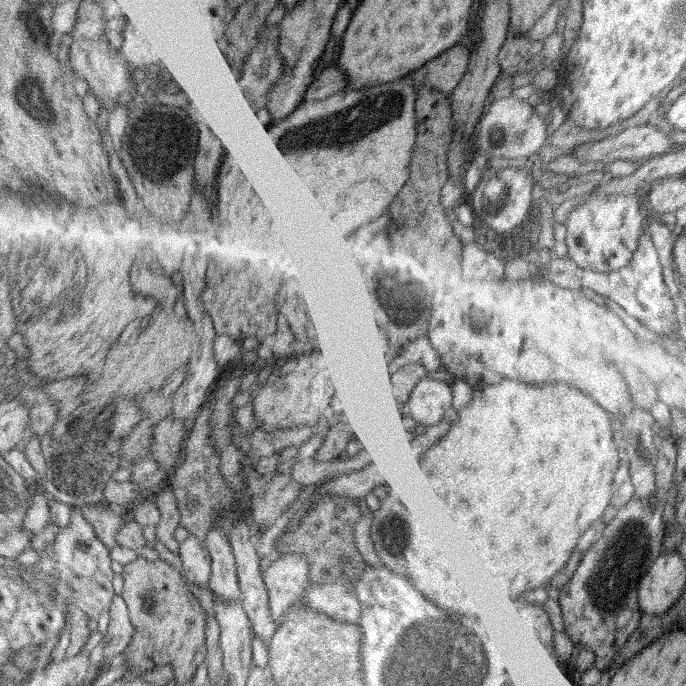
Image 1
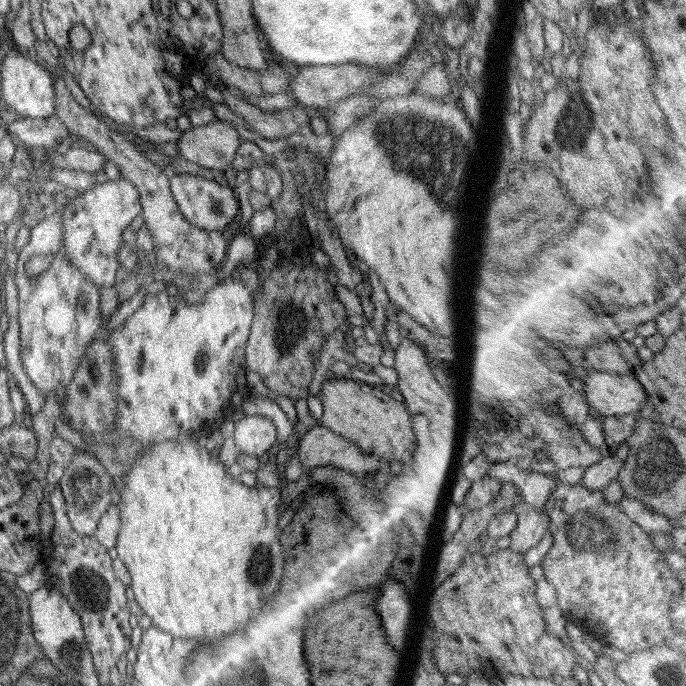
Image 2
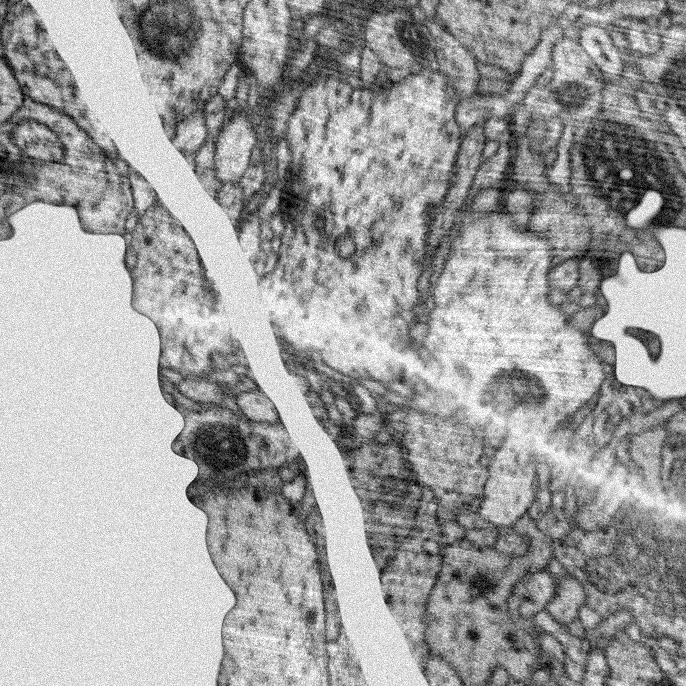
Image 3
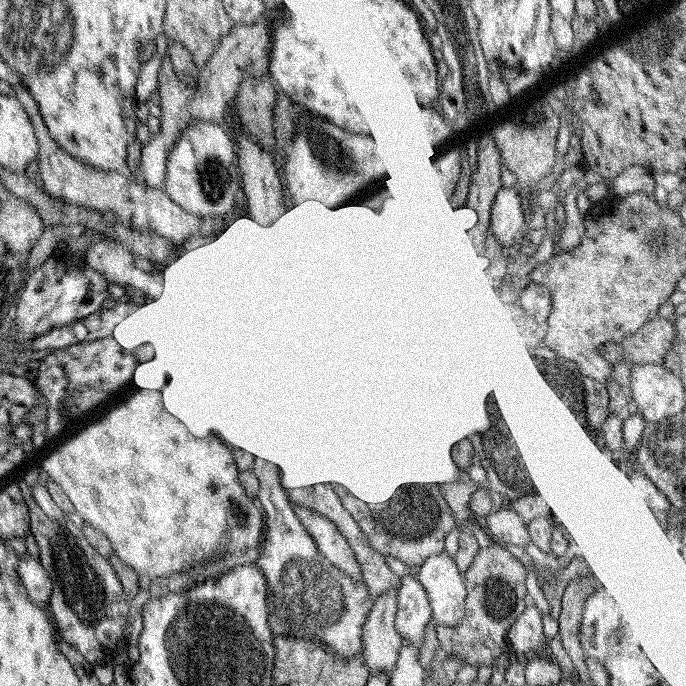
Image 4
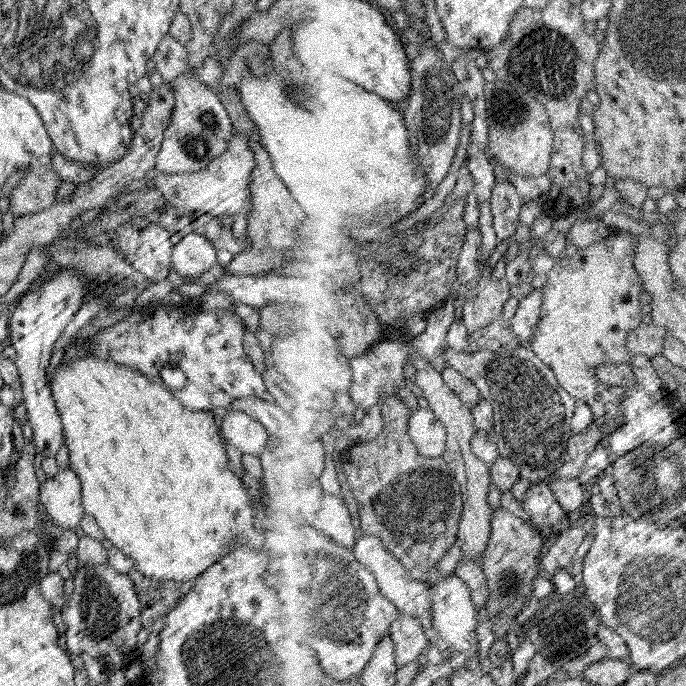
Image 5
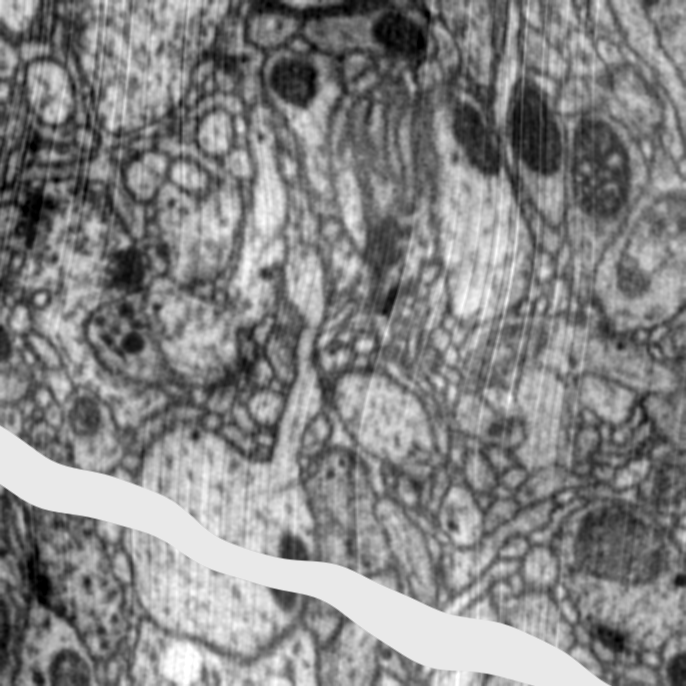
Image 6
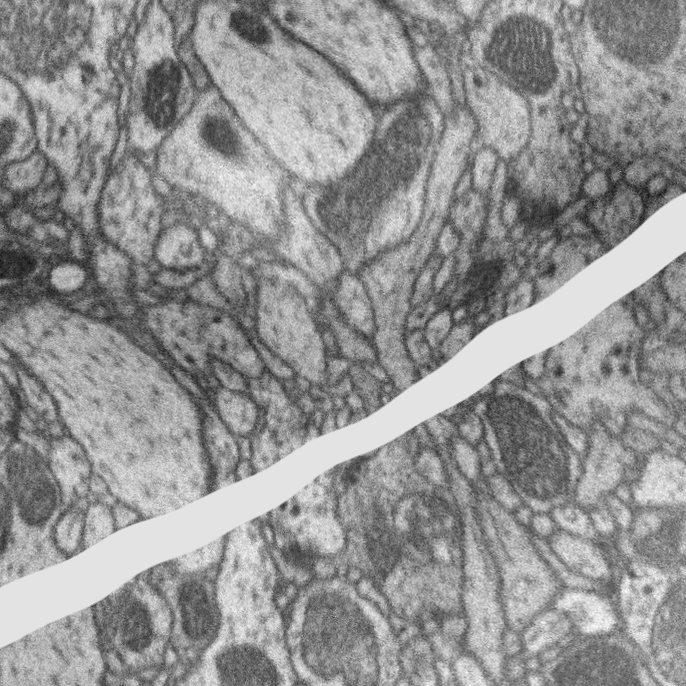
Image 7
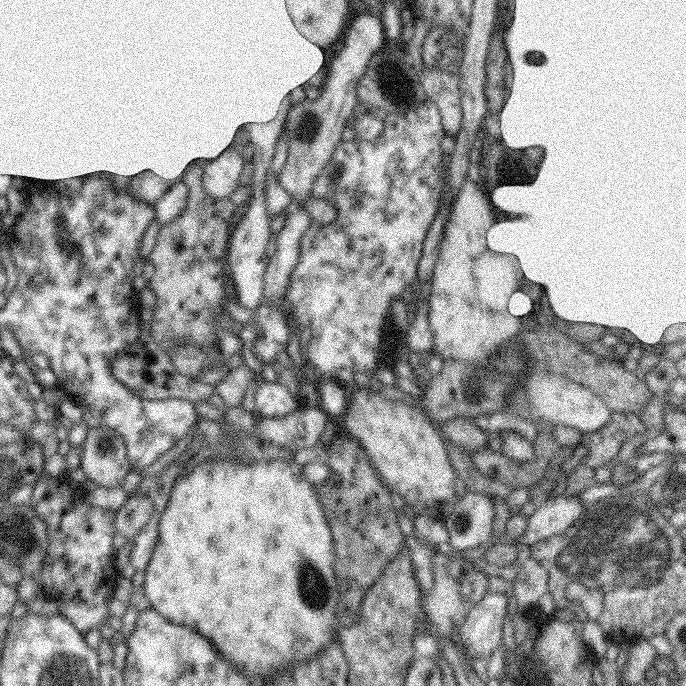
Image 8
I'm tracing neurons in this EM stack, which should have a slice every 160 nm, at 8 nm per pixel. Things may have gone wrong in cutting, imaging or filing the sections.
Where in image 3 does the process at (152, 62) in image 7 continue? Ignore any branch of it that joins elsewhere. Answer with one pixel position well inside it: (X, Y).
(237, 142)

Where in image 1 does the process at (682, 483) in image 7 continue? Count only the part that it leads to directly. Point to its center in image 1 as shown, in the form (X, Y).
(4, 425)

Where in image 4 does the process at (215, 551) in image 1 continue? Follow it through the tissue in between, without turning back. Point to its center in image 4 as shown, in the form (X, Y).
(415, 608)

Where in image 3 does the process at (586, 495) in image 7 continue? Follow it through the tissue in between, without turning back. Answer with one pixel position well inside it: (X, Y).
(572, 594)

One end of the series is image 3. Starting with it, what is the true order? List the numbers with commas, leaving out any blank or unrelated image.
3, 8, 6, 2, 1, 4, 5, 7

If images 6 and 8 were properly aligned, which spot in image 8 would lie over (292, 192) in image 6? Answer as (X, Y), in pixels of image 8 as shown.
(274, 217)

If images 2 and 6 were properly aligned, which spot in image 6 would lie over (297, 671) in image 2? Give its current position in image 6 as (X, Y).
(299, 685)

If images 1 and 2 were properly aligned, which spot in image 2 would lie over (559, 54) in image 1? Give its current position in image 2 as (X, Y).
(166, 56)

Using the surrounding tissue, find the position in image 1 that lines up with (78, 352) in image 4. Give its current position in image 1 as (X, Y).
(597, 306)

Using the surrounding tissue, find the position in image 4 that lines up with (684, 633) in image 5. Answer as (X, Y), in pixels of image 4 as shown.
(643, 660)

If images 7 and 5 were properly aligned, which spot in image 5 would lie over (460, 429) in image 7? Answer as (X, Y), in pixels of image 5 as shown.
(465, 404)

